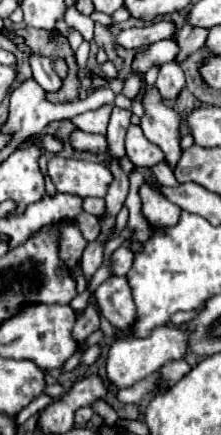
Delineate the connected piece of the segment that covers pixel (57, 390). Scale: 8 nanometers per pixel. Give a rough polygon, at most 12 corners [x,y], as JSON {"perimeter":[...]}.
{"perimeter":[[53,371],[47,373],[45,394],[62,396],[67,389],[53,379]]}

